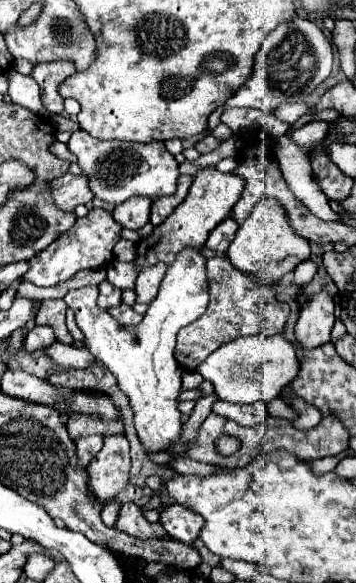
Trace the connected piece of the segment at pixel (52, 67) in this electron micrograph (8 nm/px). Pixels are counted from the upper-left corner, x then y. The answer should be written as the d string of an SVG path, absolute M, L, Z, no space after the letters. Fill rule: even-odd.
M60 61L60 63L38 63L34 65L32 77L34 81L40 85L40 97L44 107L50 113L62 113L64 111L64 99L58 93L58 85L74 75L74 65L68 61Z

